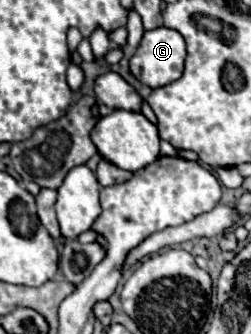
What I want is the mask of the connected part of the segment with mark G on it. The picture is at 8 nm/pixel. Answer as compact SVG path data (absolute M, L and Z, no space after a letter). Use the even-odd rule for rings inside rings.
M156 27L146 31L134 57L130 59L132 75L156 89L176 81L184 73L186 47L178 31L168 27Z

